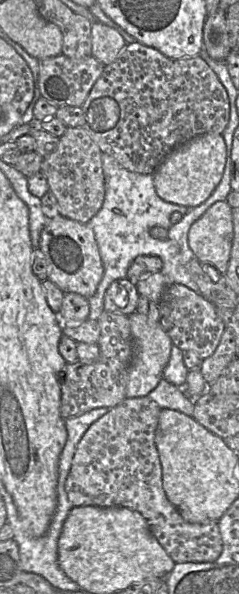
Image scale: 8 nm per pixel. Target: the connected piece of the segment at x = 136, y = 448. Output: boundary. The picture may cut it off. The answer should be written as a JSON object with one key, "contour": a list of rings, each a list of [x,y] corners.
{"contour":[[[147,396],[126,398],[94,422],[77,446],[65,483],[68,499],[73,507],[125,507],[139,512],[176,564],[213,562],[222,552],[217,522],[186,522],[163,489],[162,467],[155,445],[160,411]]]}

